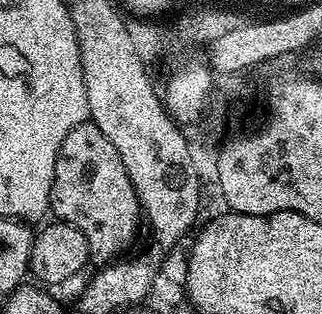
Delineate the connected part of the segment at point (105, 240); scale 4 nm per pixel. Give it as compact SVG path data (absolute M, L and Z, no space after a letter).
M95 123L77 125L61 141L49 211L58 222L73 225L83 234L91 259L99 265L118 260L134 241L139 227L141 231L139 198L129 181L129 173L125 173L125 165L121 165L121 157L117 157L117 149L113 149L109 137Z

